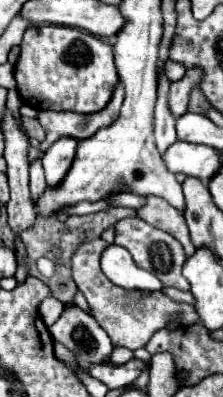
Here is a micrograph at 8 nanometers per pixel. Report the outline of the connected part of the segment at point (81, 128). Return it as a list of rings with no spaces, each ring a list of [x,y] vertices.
[[[118,85],[112,101],[100,113],[82,115],[82,113],[72,113],[72,111],[66,111],[66,113],[38,111],[38,121],[46,129],[46,139],[40,143],[39,147],[29,145],[29,163],[41,158],[50,145],[58,141],[60,137],[74,137],[76,141],[82,141],[82,139],[92,137],[98,129],[112,125],[118,119],[122,101],[124,101],[124,87]]]

